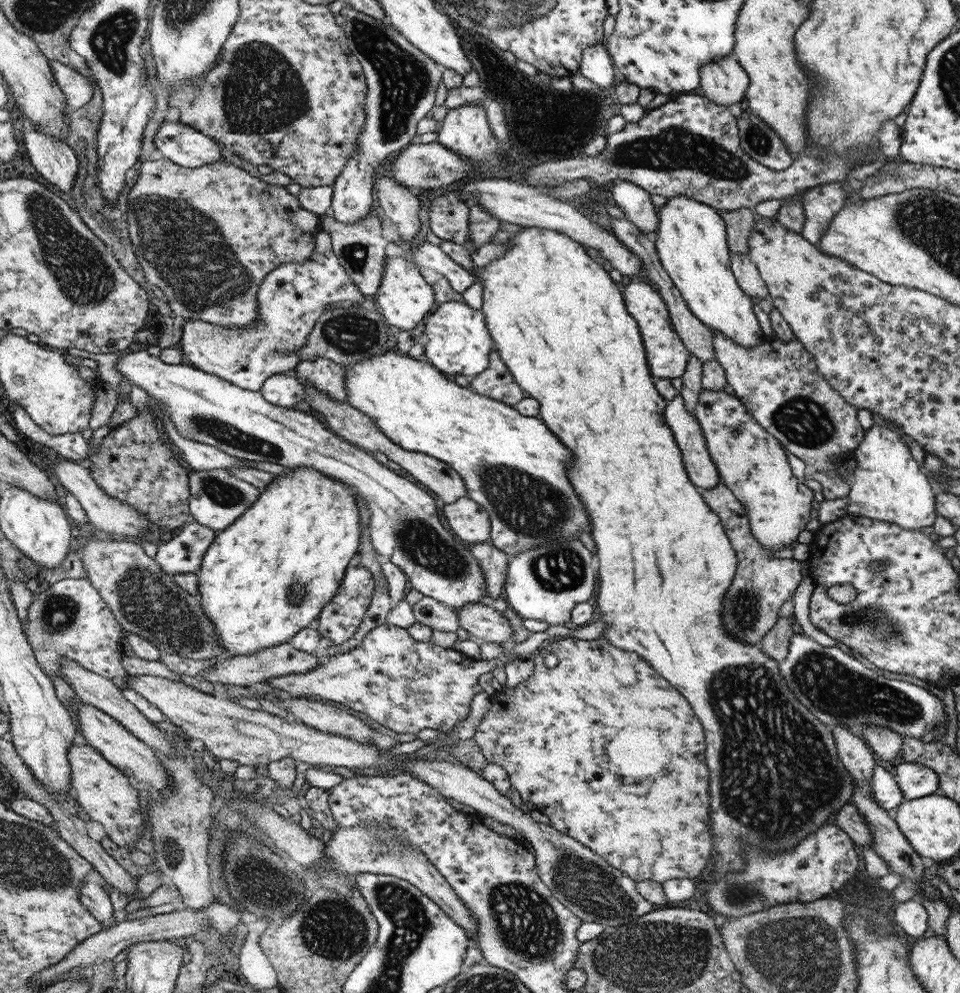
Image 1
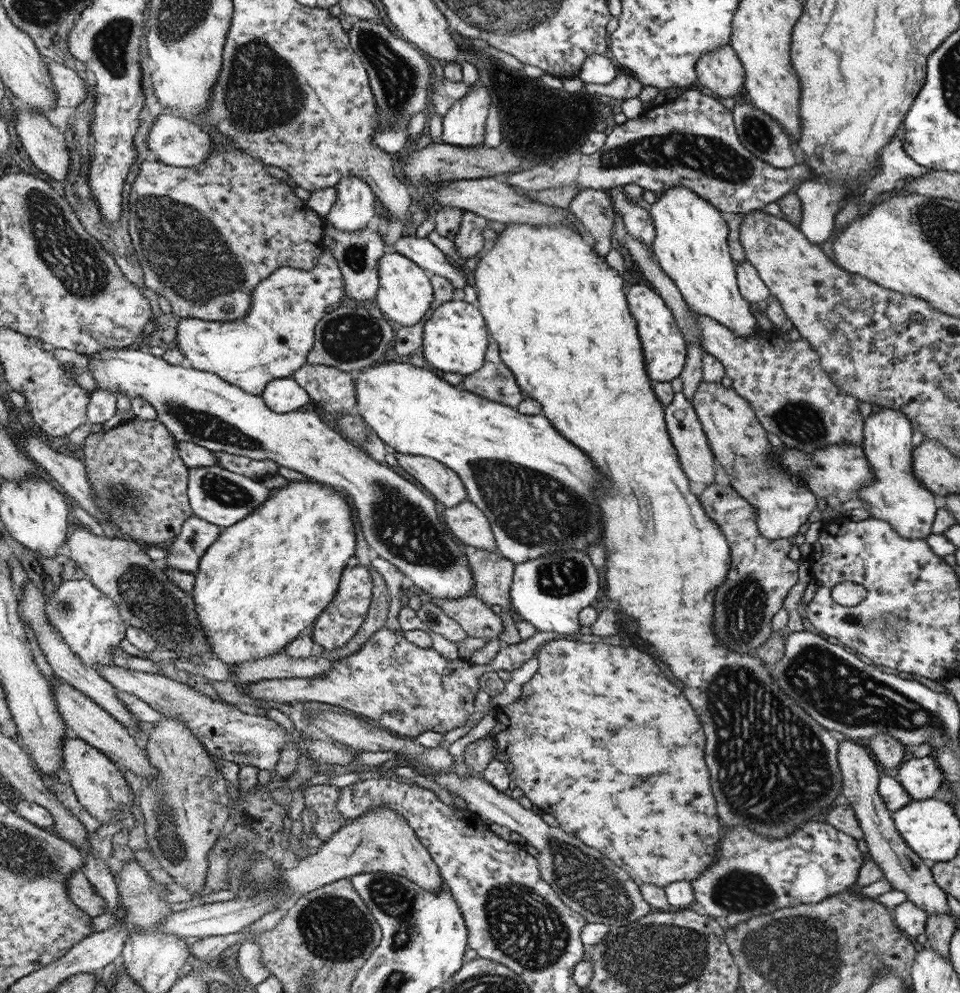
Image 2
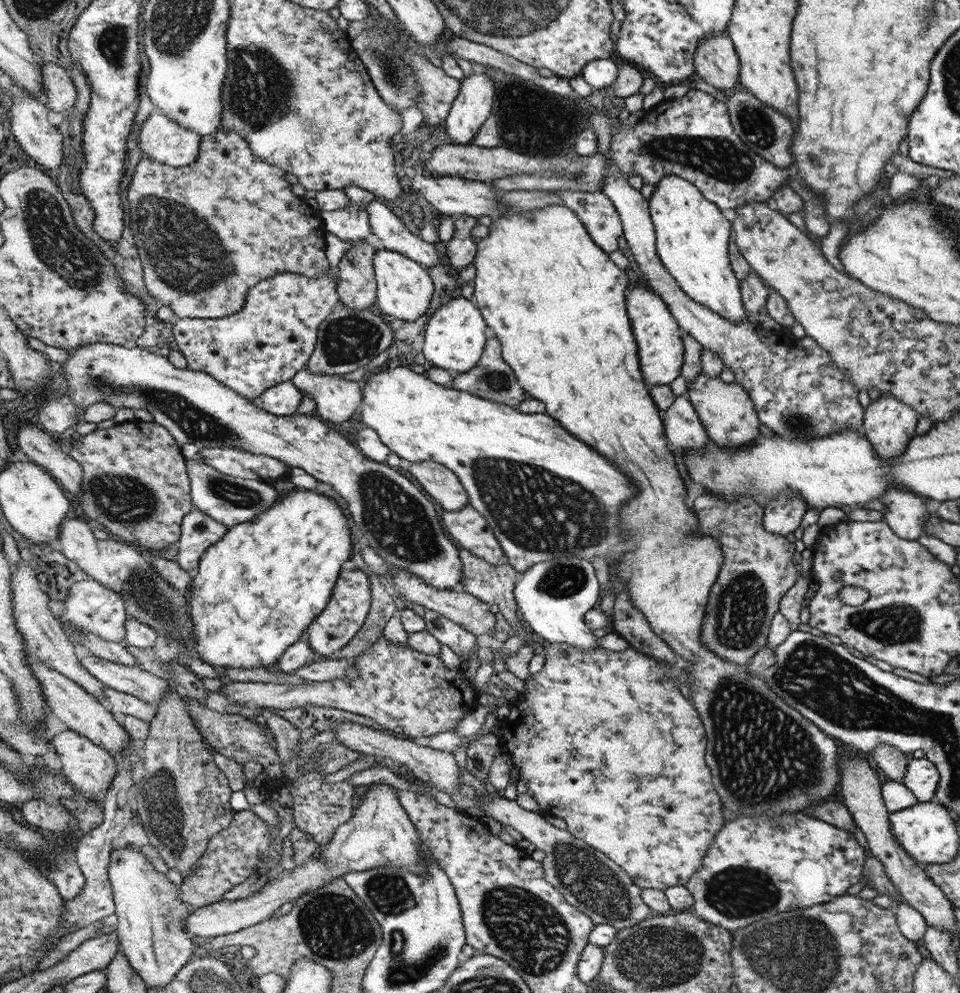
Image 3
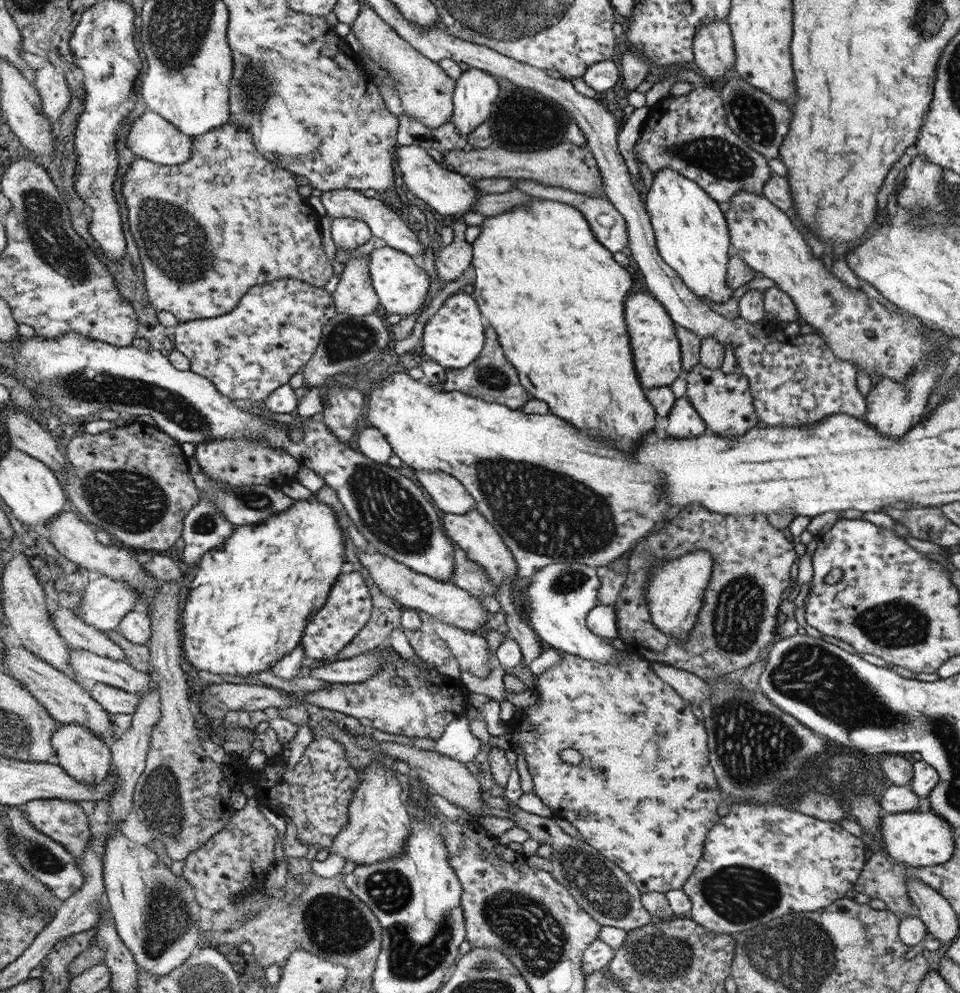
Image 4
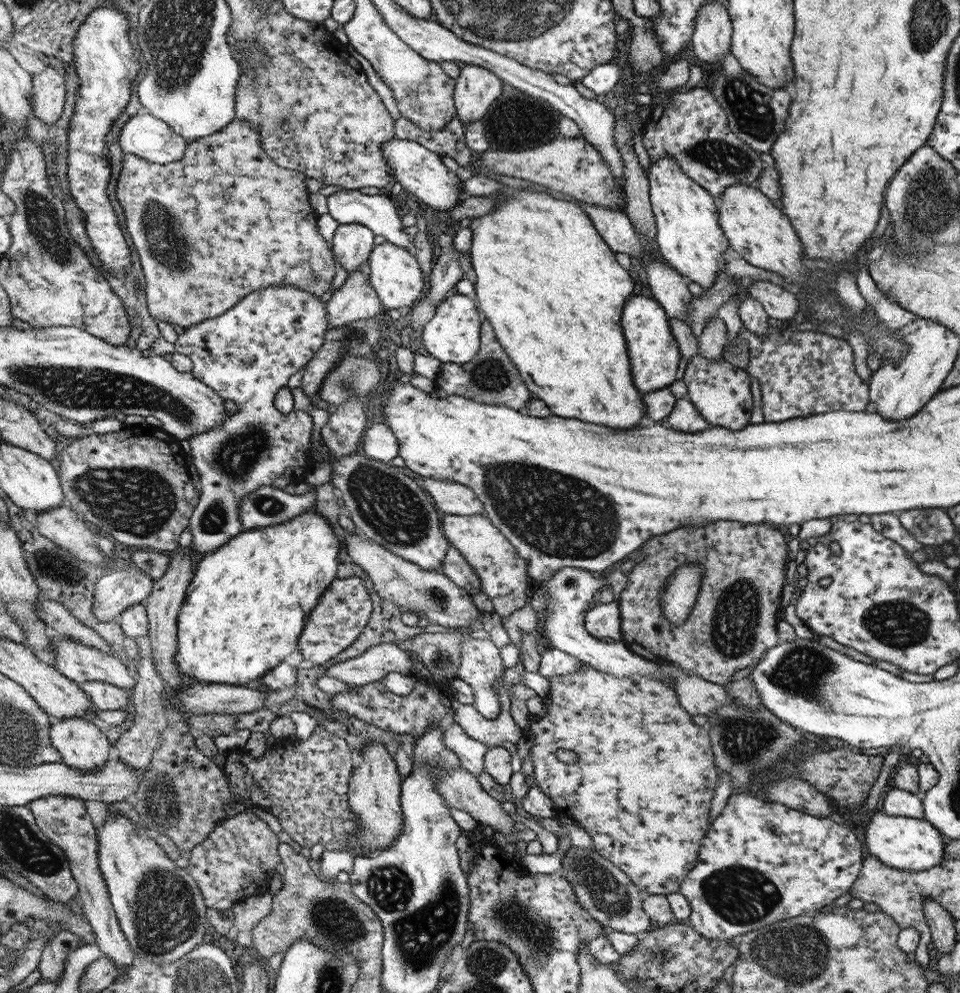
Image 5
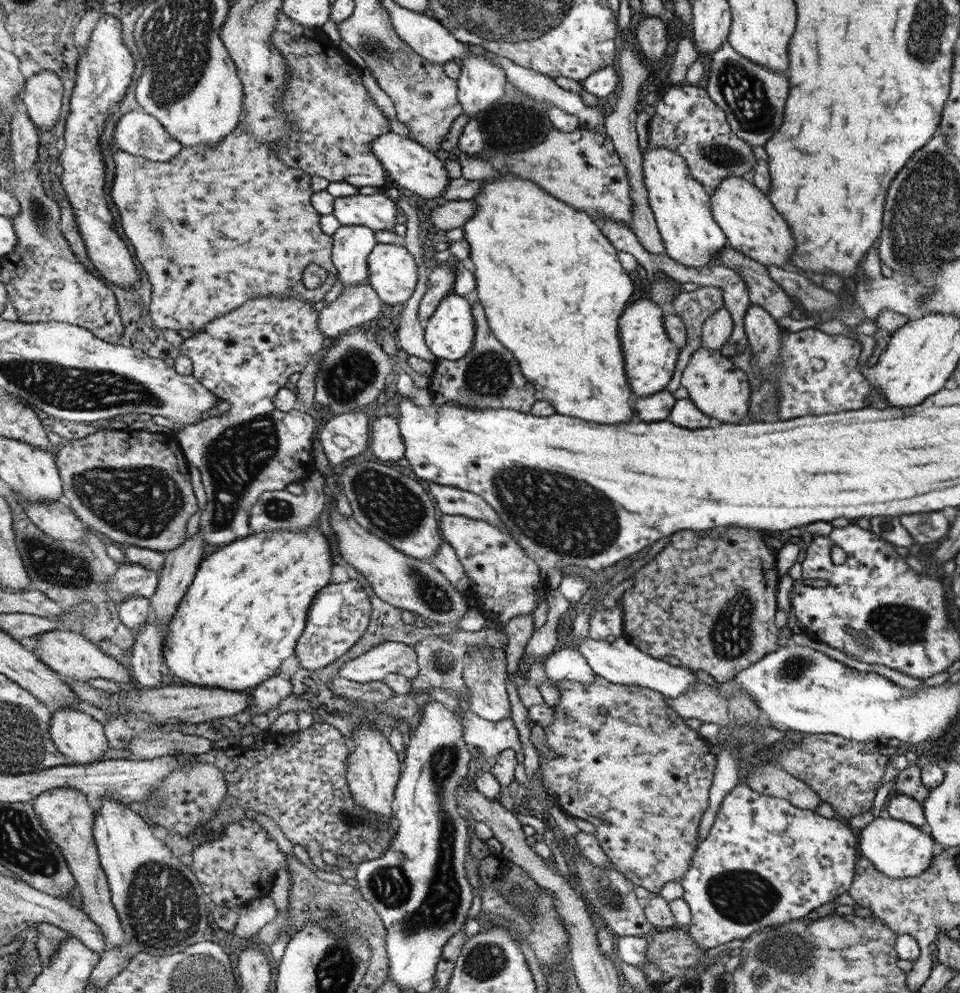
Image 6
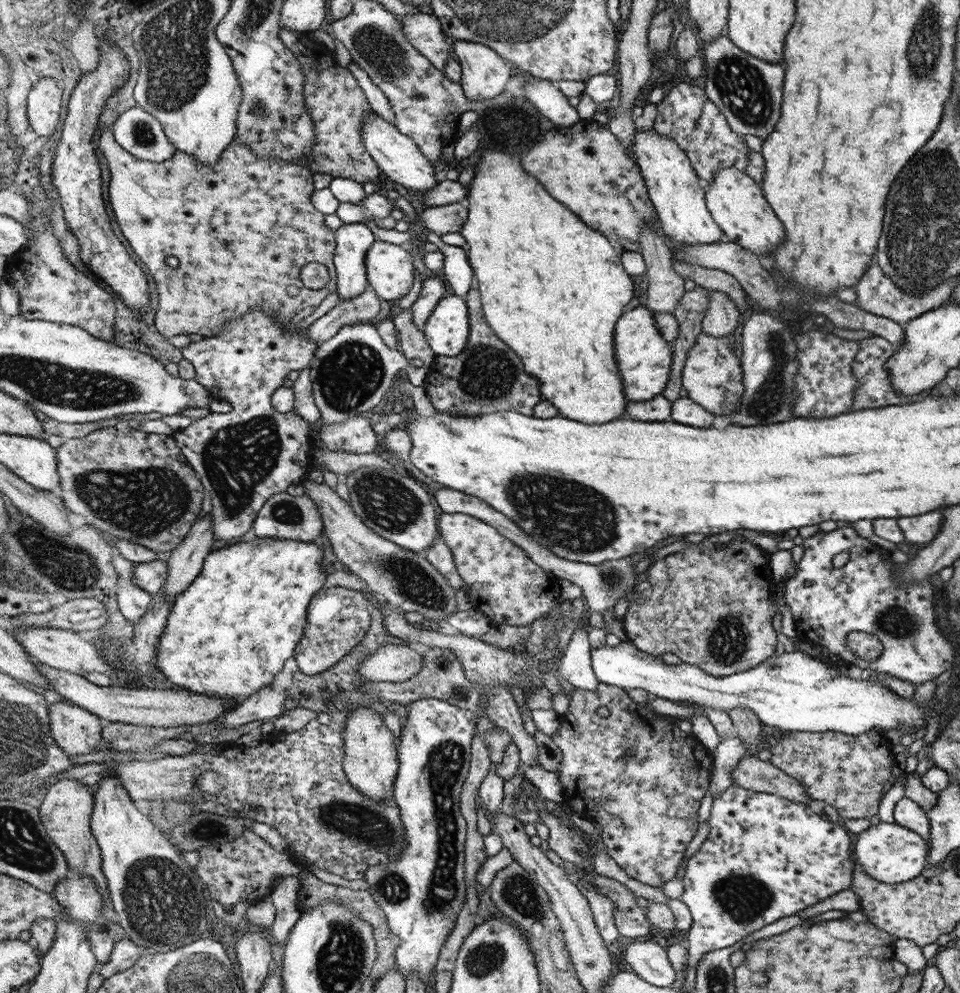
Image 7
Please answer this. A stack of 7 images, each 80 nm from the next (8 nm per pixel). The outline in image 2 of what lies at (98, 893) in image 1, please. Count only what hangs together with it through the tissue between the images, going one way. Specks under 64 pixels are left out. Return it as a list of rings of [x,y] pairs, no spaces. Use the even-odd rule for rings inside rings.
[[[81,870],[73,872],[67,883],[70,898],[75,902],[78,909],[82,909],[92,918],[107,912],[107,908],[105,908],[106,901],[96,895],[88,877]]]

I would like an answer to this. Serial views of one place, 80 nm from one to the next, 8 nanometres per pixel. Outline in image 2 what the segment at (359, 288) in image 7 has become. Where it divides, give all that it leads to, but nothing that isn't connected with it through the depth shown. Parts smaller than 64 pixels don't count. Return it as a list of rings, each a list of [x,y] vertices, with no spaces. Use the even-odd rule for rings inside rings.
[[[346,177],[335,189],[338,199],[326,214],[327,222],[342,232],[358,232],[367,228],[378,210],[378,201],[369,182],[362,177]]]

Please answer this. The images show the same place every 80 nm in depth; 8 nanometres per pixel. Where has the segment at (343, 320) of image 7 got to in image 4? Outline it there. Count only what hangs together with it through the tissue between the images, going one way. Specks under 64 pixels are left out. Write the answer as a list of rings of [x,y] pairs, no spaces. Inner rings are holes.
[[[355,253],[343,264],[340,283],[332,294],[337,314],[364,316],[374,313],[379,296],[376,296],[376,288],[373,285],[369,257],[361,257]]]

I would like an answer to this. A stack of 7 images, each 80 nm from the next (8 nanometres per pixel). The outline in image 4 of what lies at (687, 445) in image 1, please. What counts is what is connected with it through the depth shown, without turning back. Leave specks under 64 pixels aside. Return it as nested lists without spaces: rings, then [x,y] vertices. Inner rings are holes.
[[[686,396],[677,398],[673,411],[669,413],[666,434],[680,438],[696,438],[707,429],[706,423],[700,418]]]

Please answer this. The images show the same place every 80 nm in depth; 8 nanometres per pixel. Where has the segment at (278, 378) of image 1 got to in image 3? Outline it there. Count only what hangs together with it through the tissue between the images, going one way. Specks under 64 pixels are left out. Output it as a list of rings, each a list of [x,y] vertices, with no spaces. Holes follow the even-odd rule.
[[[287,380],[263,392],[253,403],[269,414],[291,416],[297,413],[302,397],[302,391],[291,380]]]

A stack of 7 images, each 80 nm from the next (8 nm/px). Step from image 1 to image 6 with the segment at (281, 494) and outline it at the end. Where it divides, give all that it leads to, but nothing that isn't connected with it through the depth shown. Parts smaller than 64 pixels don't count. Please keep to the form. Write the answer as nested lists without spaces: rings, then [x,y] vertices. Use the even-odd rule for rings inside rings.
[[[313,525],[296,532],[251,532],[204,557],[193,583],[170,620],[166,646],[161,651],[167,670],[184,680],[186,685],[249,693],[269,680],[278,672],[280,664],[294,654],[296,640],[305,632],[314,600],[332,578],[332,556],[328,552],[328,540],[318,532],[317,525]]]

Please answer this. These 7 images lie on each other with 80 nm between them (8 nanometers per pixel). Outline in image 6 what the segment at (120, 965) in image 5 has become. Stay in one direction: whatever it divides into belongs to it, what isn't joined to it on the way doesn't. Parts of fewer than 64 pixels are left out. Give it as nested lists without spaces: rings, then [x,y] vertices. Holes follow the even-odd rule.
[[[72,787],[53,788],[39,794],[34,802],[33,809],[42,828],[47,832],[50,840],[60,847],[68,868],[77,882],[82,911],[101,928],[106,939],[107,950],[123,947],[127,944],[128,937],[125,929],[121,927],[121,919],[112,902],[108,877],[101,867],[101,857],[94,833],[95,815],[88,804],[86,793]]]

